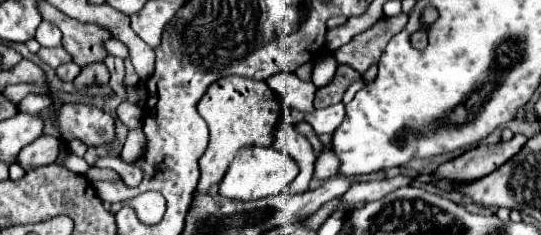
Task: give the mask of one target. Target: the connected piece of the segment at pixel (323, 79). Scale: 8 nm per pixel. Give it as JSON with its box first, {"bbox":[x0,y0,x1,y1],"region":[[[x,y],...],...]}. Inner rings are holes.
{"bbox":[312,57,338,87],"region":[[[332,57],[320,59],[320,61],[314,65],[314,71],[312,71],[312,83],[314,83],[316,87],[328,85],[330,79],[334,77],[334,73],[336,73],[336,67],[338,67],[338,63],[334,63]]]}

